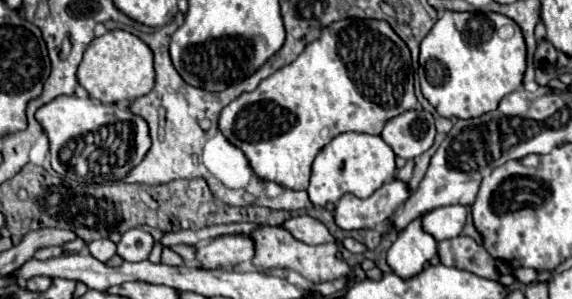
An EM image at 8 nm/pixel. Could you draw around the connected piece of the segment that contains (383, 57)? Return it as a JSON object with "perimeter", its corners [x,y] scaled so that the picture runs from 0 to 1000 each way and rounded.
{"perimeter":[[[598,64],[566,90],[549,144],[542,144],[507,217],[455,271],[448,304],[423,311],[399,344],[381,391],[381,431],[430,518],[441,572],[455,599],[479,605],[497,632],[531,639],[538,632],[542,552],[552,512],[587,452],[605,438],[664,452],[675,405],[713,365],[727,365],[727,344],[717,164],[692,104],[675,70]]]}

